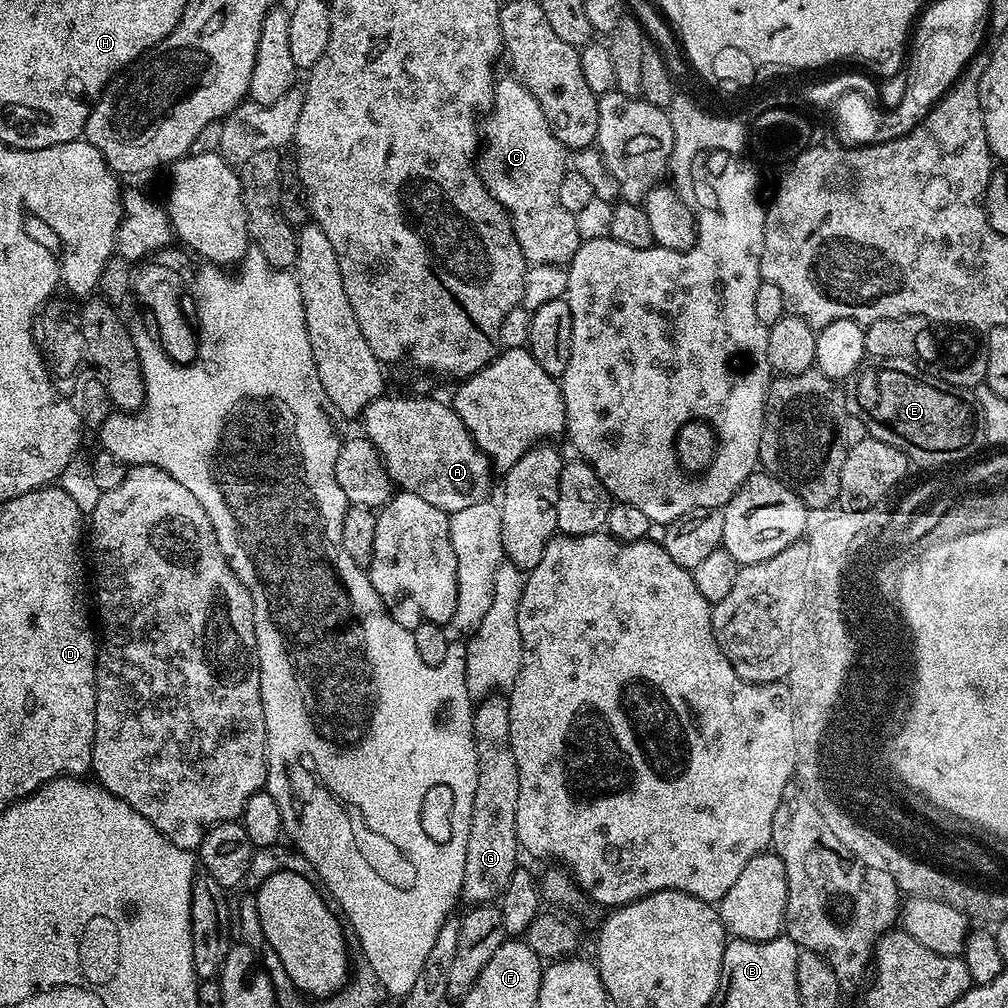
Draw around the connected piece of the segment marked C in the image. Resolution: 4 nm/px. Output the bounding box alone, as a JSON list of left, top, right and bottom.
[474,74,582,265]

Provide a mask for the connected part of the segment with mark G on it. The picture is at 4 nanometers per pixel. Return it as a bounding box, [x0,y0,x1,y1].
[462,698,521,905]

